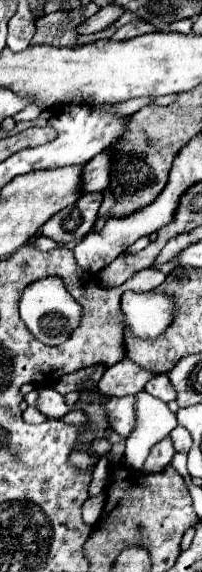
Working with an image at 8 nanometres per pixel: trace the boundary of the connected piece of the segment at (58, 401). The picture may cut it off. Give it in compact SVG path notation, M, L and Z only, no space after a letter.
M52 387L40 388L37 409L41 409L41 413L47 417L57 417L57 419L71 411L71 407L65 402L64 396L57 393Z

